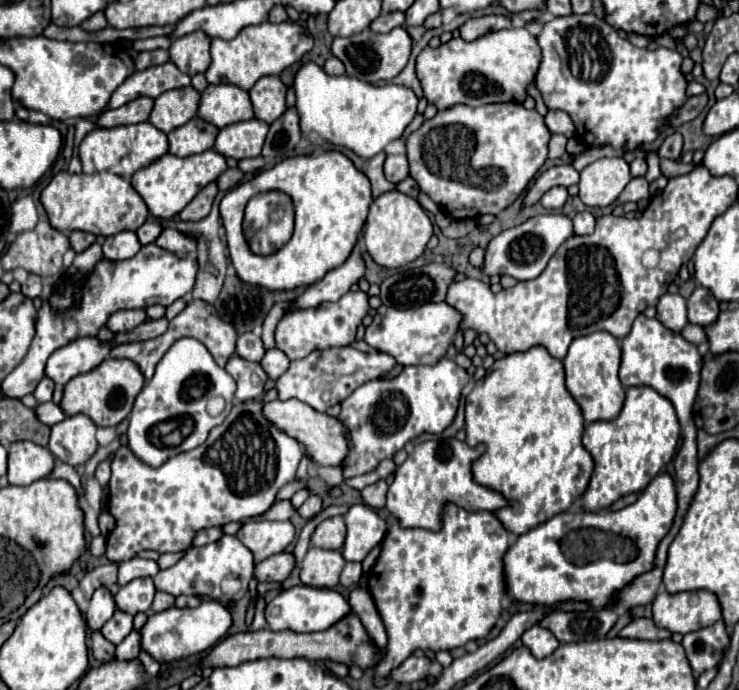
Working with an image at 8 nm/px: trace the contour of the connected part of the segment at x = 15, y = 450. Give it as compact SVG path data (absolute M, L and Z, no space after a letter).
M17 441L9 447L9 483L31 485L53 471L53 461L55 457L47 447L31 441Z

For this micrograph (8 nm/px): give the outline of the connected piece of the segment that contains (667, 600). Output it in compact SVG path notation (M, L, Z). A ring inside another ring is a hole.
M685 591L669 595L657 593L653 601L653 621L671 633L691 633L705 629L721 619L721 607L711 591Z

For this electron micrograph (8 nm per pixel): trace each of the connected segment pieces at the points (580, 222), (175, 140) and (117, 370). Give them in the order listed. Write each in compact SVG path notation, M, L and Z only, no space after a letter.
M589 211L575 215L575 219L573 219L575 235L591 235L593 229L595 229L595 217Z
M193 117L189 123L183 127L173 129L167 139L169 139L169 153L177 157L189 157L195 153L203 153L213 147L215 137L219 129L201 117Z
M105 359L97 369L73 377L65 389L61 399L61 411L65 415L85 413L99 427L119 425L131 411L135 397L143 387L143 375L139 367L129 359Z

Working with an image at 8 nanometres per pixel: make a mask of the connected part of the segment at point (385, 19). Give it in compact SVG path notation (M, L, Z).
M395 11L395 13L389 13L389 15L379 15L371 23L371 29L377 31L377 33L389 33L391 29L401 27L403 23L405 23L405 15L401 11Z

